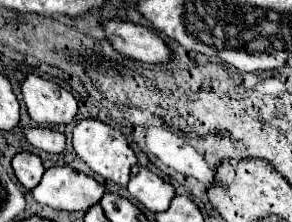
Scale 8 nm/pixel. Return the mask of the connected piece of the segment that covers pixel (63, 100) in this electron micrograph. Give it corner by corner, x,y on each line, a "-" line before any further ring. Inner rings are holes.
34,74
24,78
22,96
30,118
38,124
70,124
78,110
76,98
68,90
60,88
58,96
58,86
54,82

